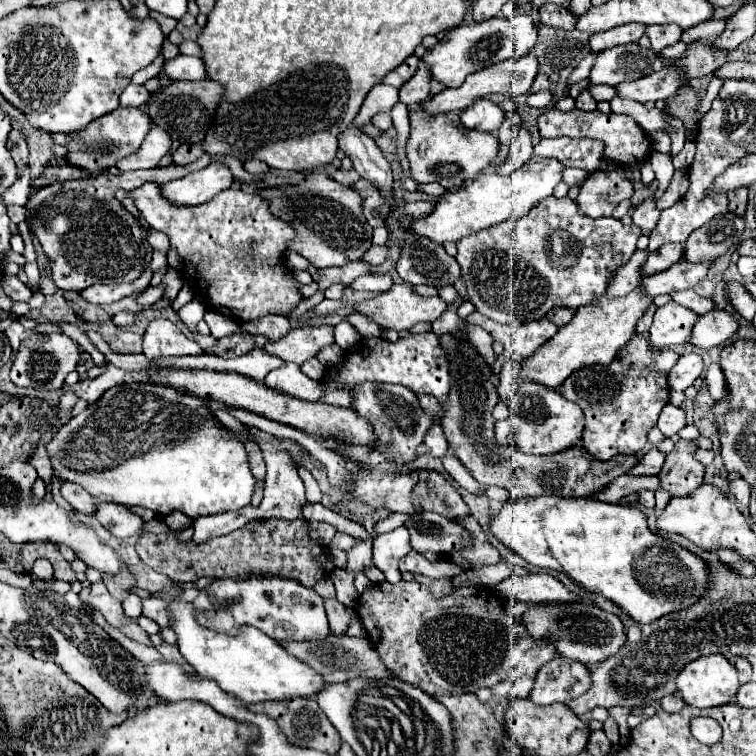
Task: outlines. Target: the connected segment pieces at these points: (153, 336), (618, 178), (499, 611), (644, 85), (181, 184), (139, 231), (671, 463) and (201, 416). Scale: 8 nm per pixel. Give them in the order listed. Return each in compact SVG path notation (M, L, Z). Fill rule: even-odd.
M153 319L143 337L143 353L147 359L153 357L185 357L203 355L203 349L189 339L173 321Z
M623 169L593 173L579 191L577 205L589 217L607 217L623 201L631 199L635 185Z
M399 581L397 585L391 585L391 583L381 583L381 585L373 585L369 591L365 591L363 595L359 595L357 599L357 615L361 617L367 633L369 633L369 639L373 643L373 647L377 649L383 665L399 679L407 681L407 683L413 683L415 687L423 689L425 693L429 695L441 695L441 691L449 693L449 695L461 695L461 693L475 693L477 689L481 687L493 687L497 685L499 681L515 681L519 677L535 677L539 667L543 663L547 663L549 659L555 659L557 657L557 649L553 649L553 643L545 639L535 639L535 637L529 637L529 633L525 633L525 627L523 627L523 621L521 617L533 609L533 603L521 603L521 601L509 601L509 599L503 599L503 597L497 597L497 593L493 593L491 587L457 587L451 595L447 597L441 597L441 599L435 599L433 593L429 591L427 585L423 583L417 583L417 581Z
M667 65L661 71L641 77L637 81L623 81L615 87L617 95L623 99L633 99L639 103L669 99L681 87L683 73L677 65Z
M213 161L205 169L193 171L183 179L161 185L165 197L177 205L199 205L207 203L213 195L233 185L233 173L227 165Z
M127 171L119 177L101 173L101 175L91 175L89 179L79 179L79 181L63 181L63 183L53 183L47 187L41 187L29 201L27 201L27 223L33 225L35 237L41 241L45 255L51 261L51 271L53 271L53 281L59 289L65 291L83 291L89 285L95 283L127 283L137 279L143 269L151 261L151 245L147 241L149 231L139 225L139 221L113 197L113 193L127 181L133 181L135 171Z
M679 439L679 443L675 443L659 473L661 489L667 489L671 495L687 495L703 483L705 467L695 459L695 451L697 441Z
M119 383L91 403L83 413L75 415L61 427L57 437L47 445L53 471L65 479L81 485L97 501L119 503L125 507L147 507L165 517L181 511L191 519L201 515L217 515L239 511L251 505L257 487L257 477L251 473L245 445L221 423L215 421L207 401L187 391L177 391L169 385L157 383Z

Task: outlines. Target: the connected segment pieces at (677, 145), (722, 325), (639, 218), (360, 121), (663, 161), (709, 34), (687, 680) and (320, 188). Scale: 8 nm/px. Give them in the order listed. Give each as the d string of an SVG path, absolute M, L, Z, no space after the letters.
M667 113L665 115L669 117L669 126L672 129L668 131L668 135L671 137L671 141L673 141L671 155L677 155L683 149L683 145L685 145L685 127L683 127L683 121L679 121L679 119Z
M713 311L703 317L693 327L691 345L699 349L711 349L727 343L739 331L739 321L729 311Z
M649 197L643 203L639 203L633 211L633 223L645 231L651 231L657 225L659 219L659 209L655 207L655 199Z
M383 83L375 85L375 87L367 93L367 97L365 97L365 101L363 101L363 105L361 105L361 111L359 111L359 115L355 117L353 125L355 125L357 129L365 127L375 113L379 113L379 111L391 111L391 107L393 107L397 101L399 101L397 89L393 89L393 87L389 87L389 85L383 85Z
M653 153L649 161L651 161L653 171L655 171L655 175L657 175L657 181L659 181L659 187L657 187L657 191L655 191L655 199L659 199L659 197L667 191L669 181L671 181L675 169L673 169L673 165L671 165L671 157L661 155L661 153Z
M727 19L705 21L705 23L701 23L701 25L693 27L693 29L687 29L683 33L681 41L683 43L691 43L691 41L709 41L709 43L713 43L713 39L725 31L725 23L727 23Z
M723 655L699 657L677 677L677 689L685 703L697 709L731 703L739 687L739 673Z
M323 173L307 175L301 185L265 189L261 197L269 201L271 213L275 217L281 217L297 229L297 241L293 241L289 249L301 253L317 269L343 267L349 261L363 259L365 251L371 247L373 229L365 221L361 197L353 189L333 181Z

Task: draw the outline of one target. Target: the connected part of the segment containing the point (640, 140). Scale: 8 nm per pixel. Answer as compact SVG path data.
M547 109L543 115L537 119L537 127L541 137L591 137L591 139L601 139L605 143L605 159L623 163L623 165L633 165L641 163L649 155L649 145L651 139L649 135L631 119L625 115L605 115L601 111L593 113L583 113L579 109L573 109L569 113L561 113L559 109Z

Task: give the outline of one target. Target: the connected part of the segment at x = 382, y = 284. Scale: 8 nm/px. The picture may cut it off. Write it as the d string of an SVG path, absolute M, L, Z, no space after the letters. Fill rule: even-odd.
M369 273L357 277L349 287L355 291L387 291L391 287L391 277L387 273Z

